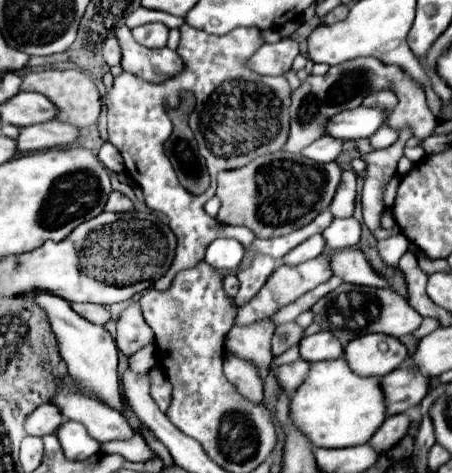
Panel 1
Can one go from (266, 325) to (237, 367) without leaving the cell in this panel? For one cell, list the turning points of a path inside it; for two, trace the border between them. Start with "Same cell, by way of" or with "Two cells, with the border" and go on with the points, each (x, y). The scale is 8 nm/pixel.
Two cells, with the border (226, 351), (234, 352), (237, 356), (243, 357), (245, 360), (250, 360), (251, 362), (254, 362), (259, 367), (260, 375), (264, 380)

